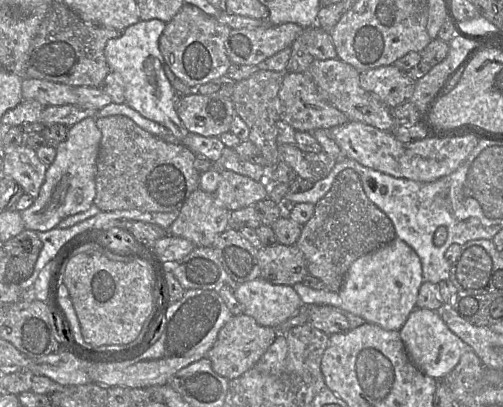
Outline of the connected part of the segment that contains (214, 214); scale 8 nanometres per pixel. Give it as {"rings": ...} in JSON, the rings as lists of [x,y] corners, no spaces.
{"rings":[[[200,188],[191,193],[179,211],[179,215],[168,230],[168,234],[191,241],[195,247],[213,246],[217,237],[229,226],[229,214],[215,198],[215,194],[204,192]]]}

